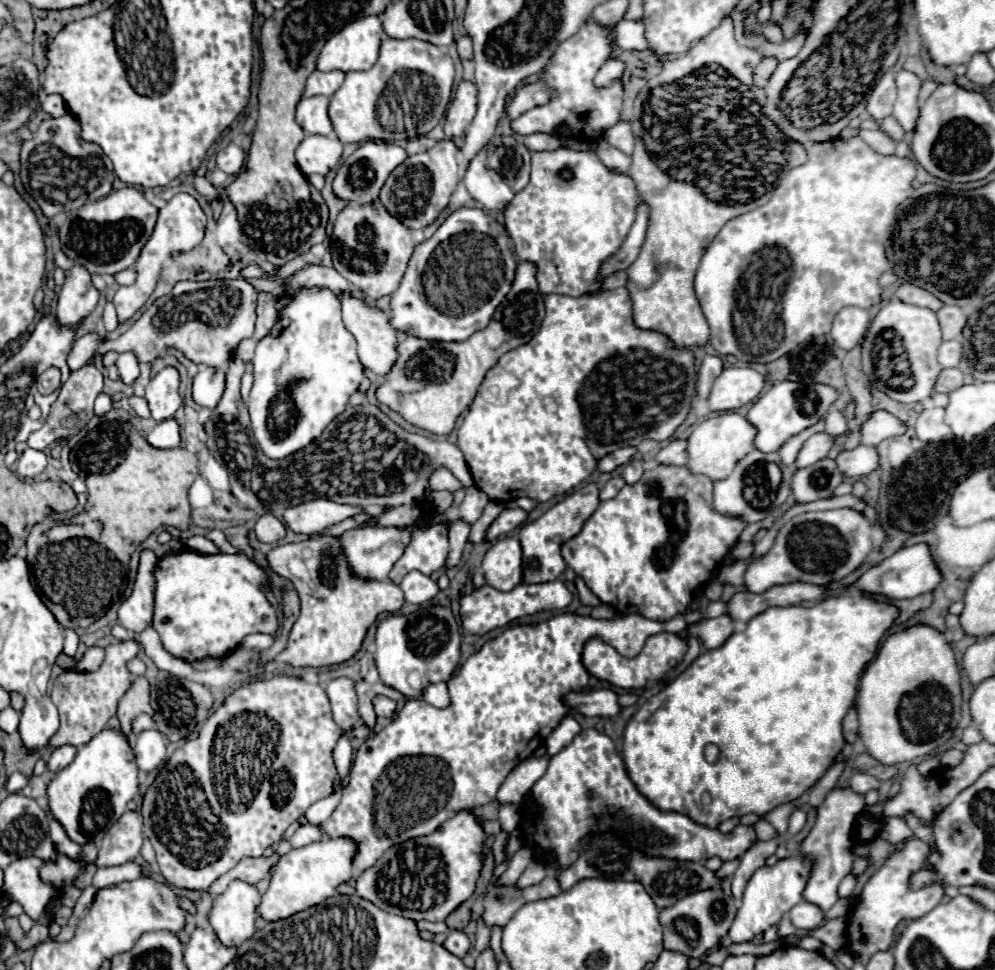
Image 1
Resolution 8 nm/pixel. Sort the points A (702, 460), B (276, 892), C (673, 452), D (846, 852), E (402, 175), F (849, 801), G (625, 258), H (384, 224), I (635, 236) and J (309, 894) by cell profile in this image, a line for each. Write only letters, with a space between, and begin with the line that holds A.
A
B J
C
D F
E
G I
H

